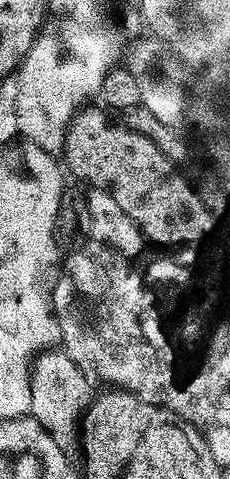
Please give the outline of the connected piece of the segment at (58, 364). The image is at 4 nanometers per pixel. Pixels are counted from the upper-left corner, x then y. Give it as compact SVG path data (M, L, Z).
M61 348L43 350L35 355L30 370L29 417L40 420L40 424L60 448L67 452L75 449L80 438L80 419L92 401L91 379L79 368L66 351Z

